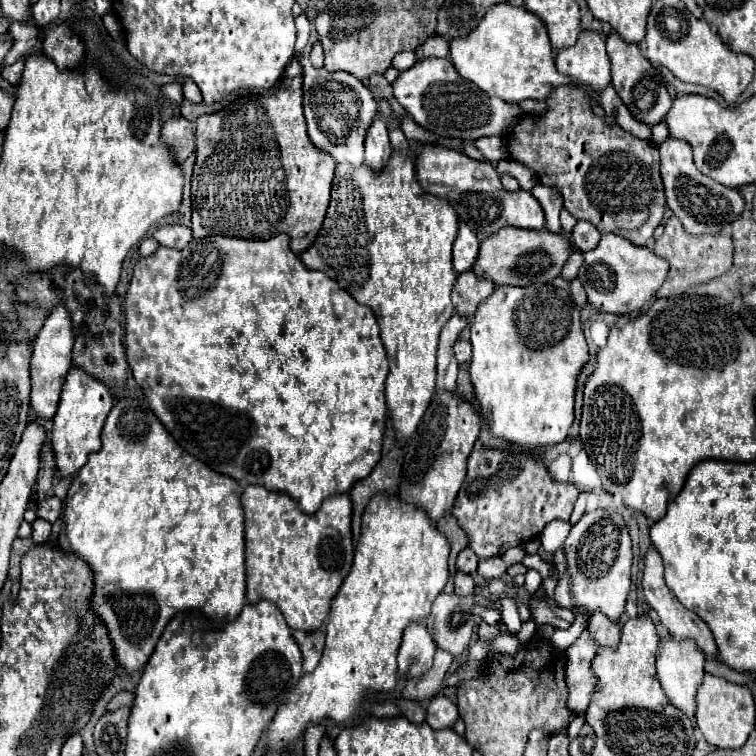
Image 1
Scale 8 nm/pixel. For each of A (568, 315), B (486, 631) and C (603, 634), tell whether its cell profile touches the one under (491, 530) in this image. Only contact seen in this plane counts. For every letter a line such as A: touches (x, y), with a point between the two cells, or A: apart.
A: touches (525, 452)
B: apart
C: apart

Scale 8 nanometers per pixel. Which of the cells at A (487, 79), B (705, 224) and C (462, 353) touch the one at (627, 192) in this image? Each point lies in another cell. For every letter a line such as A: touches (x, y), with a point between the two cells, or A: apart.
A: touches (553, 89)
B: touches (660, 175)
C: apart

